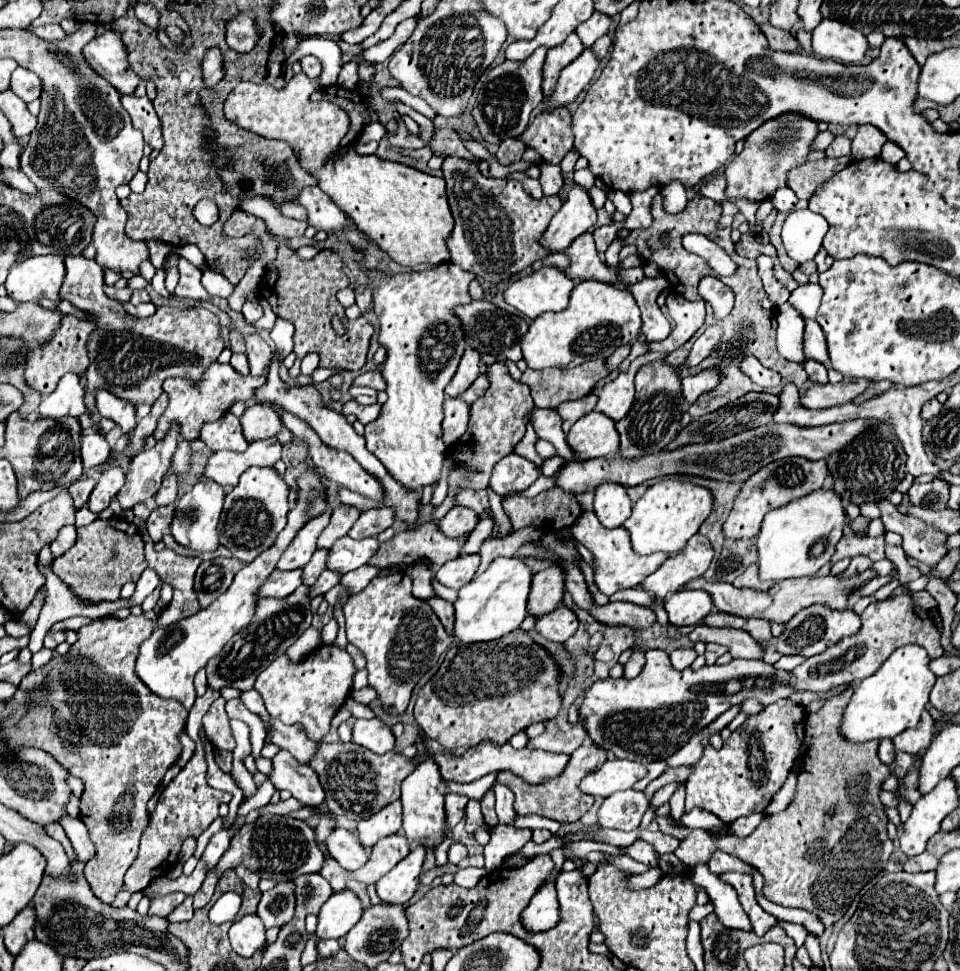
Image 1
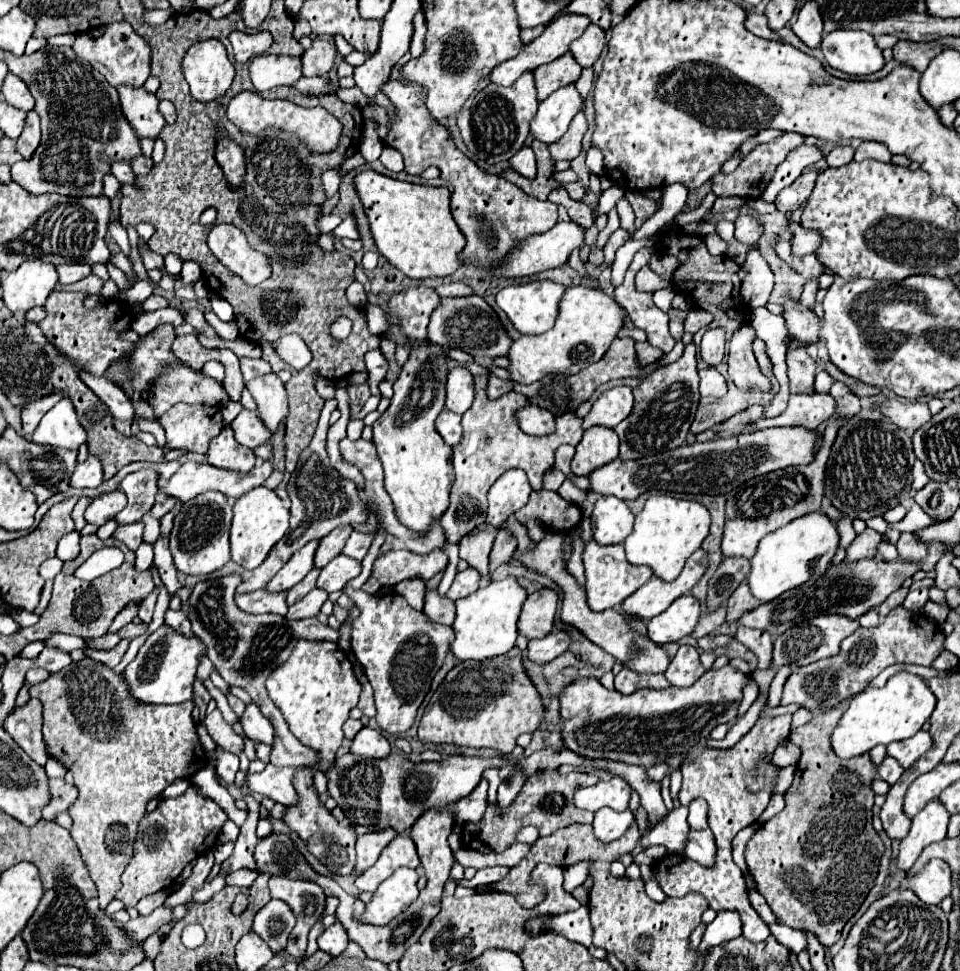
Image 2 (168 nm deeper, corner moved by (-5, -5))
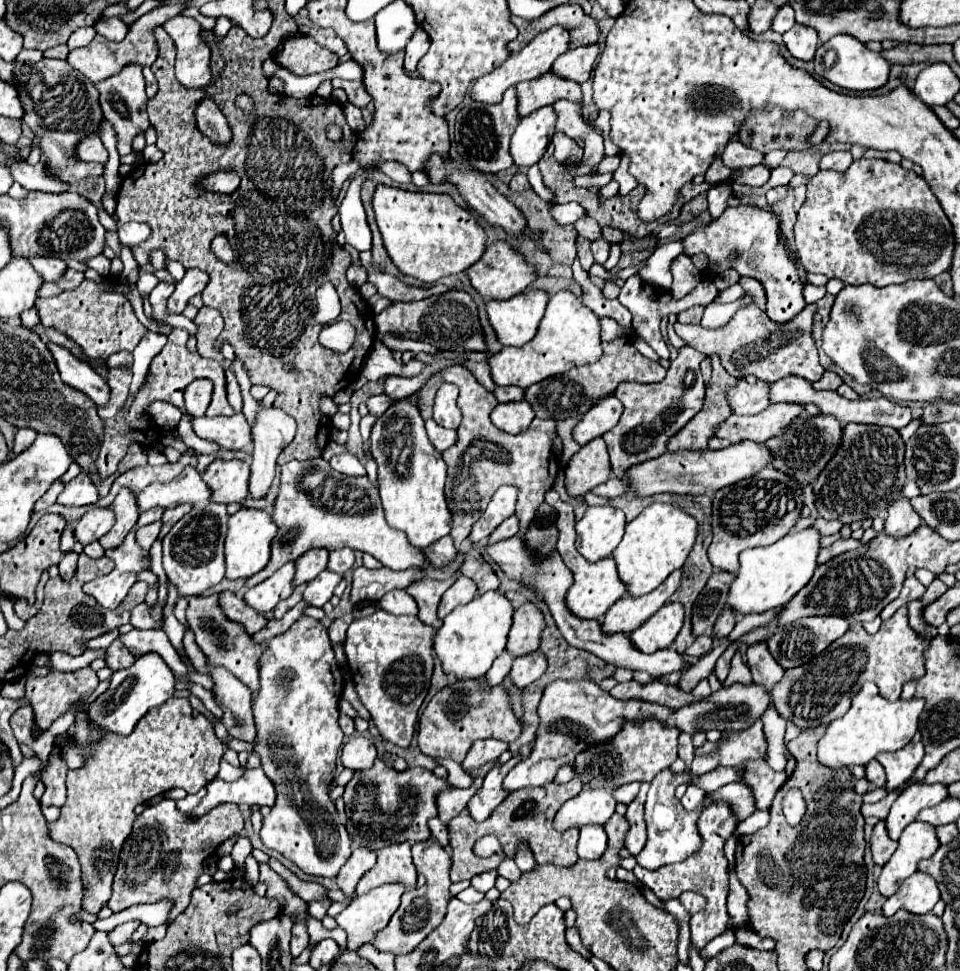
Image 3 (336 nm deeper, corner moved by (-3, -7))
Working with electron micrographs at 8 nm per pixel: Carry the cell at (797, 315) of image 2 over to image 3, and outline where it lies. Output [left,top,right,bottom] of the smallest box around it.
[682,206,806,322]

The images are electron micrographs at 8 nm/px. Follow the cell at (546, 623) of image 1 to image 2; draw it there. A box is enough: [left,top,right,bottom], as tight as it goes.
[528,630,568,666]

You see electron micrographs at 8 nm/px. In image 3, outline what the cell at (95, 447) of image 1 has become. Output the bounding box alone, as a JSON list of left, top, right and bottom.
[58,472,100,506]

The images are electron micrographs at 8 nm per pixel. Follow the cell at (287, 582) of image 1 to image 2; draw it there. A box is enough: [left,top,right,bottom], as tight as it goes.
[234,590,288,616]

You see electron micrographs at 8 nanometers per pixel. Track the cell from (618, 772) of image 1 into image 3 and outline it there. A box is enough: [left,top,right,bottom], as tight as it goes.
[554,788,616,830]

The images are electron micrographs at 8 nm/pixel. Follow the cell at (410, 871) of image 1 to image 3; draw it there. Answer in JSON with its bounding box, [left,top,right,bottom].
[336,882,406,950]

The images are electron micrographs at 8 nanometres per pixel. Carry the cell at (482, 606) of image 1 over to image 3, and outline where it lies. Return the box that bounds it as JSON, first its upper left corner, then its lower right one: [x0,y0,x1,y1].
[434,590,514,678]

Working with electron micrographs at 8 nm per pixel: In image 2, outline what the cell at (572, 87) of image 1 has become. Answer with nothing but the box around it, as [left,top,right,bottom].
[530,84,582,144]

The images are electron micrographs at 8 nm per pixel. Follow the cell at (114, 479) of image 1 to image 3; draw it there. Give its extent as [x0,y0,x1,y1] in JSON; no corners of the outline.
[74,506,114,546]

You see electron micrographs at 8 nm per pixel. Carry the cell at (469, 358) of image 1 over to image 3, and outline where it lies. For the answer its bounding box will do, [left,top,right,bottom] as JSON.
[434,382,462,428]

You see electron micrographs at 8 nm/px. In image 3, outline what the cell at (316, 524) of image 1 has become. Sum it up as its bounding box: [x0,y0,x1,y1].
[244,560,294,614]

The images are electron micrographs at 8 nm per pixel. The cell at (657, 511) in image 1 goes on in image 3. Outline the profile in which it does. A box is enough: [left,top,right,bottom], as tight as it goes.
[612,502,698,596]

